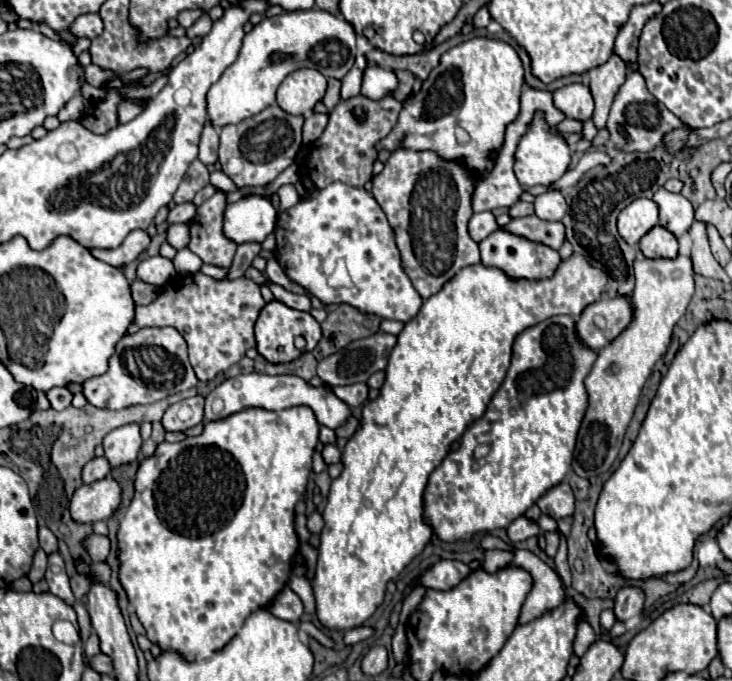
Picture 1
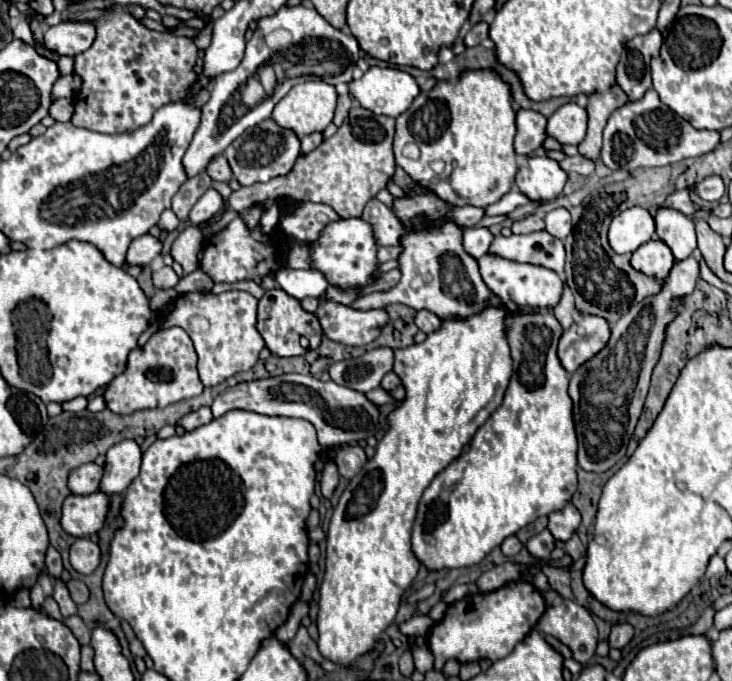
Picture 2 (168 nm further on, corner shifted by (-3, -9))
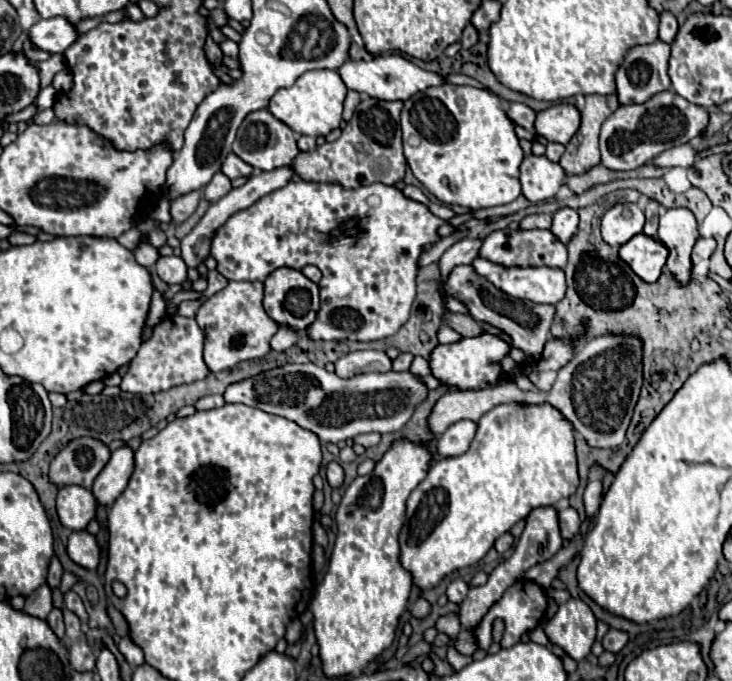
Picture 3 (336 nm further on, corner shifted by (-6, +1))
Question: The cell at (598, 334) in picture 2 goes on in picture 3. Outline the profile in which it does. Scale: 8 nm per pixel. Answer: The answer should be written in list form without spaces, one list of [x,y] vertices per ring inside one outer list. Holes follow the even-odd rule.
[[[552,337],[546,343],[546,349],[542,353],[542,365],[536,365],[536,371],[548,371],[548,369],[562,369],[570,359],[574,357],[574,343],[564,341],[558,337]]]

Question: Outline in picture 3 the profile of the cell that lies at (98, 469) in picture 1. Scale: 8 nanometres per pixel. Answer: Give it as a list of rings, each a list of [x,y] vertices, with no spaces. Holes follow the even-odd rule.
[[[88,437],[74,439],[50,463],[50,481],[56,487],[82,485],[90,489],[108,459],[110,451],[102,441],[94,441]]]

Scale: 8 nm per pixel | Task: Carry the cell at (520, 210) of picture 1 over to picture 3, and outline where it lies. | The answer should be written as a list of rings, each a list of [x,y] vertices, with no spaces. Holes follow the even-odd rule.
[[[534,213],[534,215],[526,215],[520,221],[522,229],[550,229],[552,225],[552,215],[548,213]]]

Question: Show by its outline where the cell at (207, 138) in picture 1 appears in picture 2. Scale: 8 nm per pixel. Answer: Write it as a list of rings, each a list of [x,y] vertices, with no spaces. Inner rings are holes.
[[[223,155],[215,157],[209,167],[207,167],[207,175],[213,179],[213,181],[223,181],[223,183],[229,183],[233,179],[233,171],[227,163],[227,159]]]

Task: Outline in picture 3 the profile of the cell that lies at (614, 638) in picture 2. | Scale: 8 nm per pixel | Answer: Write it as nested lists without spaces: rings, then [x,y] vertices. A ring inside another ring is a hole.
[[[610,629],[610,631],[606,633],[606,637],[602,639],[602,645],[604,645],[604,649],[608,649],[608,651],[612,651],[612,653],[618,653],[618,651],[626,645],[626,641],[628,641],[628,633],[626,633],[626,631]]]

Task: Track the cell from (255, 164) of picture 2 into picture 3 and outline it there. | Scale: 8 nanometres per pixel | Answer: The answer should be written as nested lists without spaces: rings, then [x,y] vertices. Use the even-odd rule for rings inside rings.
[[[260,109],[260,111],[246,115],[244,123],[238,129],[232,151],[242,161],[246,161],[248,165],[252,165],[254,169],[260,169],[260,171],[272,171],[278,167],[288,167],[294,161],[294,157],[300,153],[300,149],[296,145],[294,131],[288,125],[284,125],[282,121],[278,121],[268,109]]]

